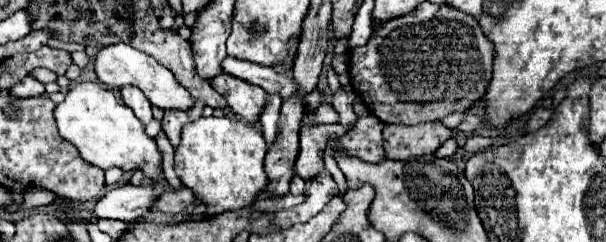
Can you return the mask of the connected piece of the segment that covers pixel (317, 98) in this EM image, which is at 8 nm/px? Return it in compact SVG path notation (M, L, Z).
M318 88L312 93L302 93L302 101L306 107L306 113L302 117L302 125L322 125L322 123L338 123L338 113L325 99L324 94Z

